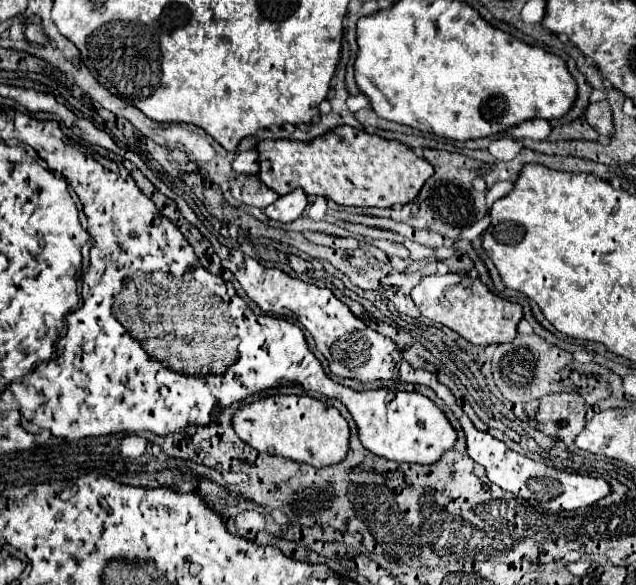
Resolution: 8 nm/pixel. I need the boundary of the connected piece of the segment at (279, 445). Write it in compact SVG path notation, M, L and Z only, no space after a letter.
M272 395L260 401L242 405L234 417L232 427L236 435L260 453L296 459L312 467L326 467L340 463L348 451L348 423L340 411L310 395Z

